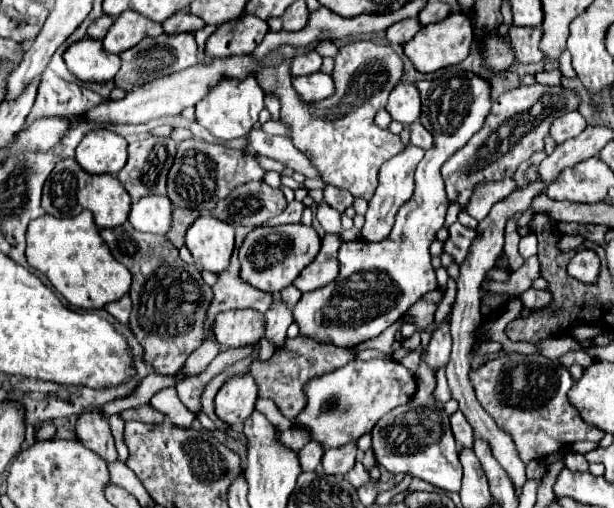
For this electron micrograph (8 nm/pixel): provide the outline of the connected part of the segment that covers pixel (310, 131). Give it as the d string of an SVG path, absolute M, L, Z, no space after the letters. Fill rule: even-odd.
M373 40L349 42L349 44L341 46L335 56L335 68L331 74L335 80L335 94L321 102L313 102L313 104L301 102L301 98L297 98L297 92L292 85L290 66L291 58L285 58L285 62L281 62L281 66L273 66L273 70L265 70L265 74L257 74L257 82L261 84L261 88L267 94L273 94L279 98L281 122L289 126L289 130L291 130L289 136L291 136L293 146L297 146L313 162L313 166L317 166L317 170L321 170L321 180L325 184L343 188L357 198L371 200L375 194L375 188L377 188L377 172L379 172L381 164L387 162L389 158L397 156L401 150L405 150L405 144L399 140L399 136L395 136L387 130L381 130L373 122L373 116L377 114L377 110L387 104L389 92L401 82L403 60L389 44L379 44Z

